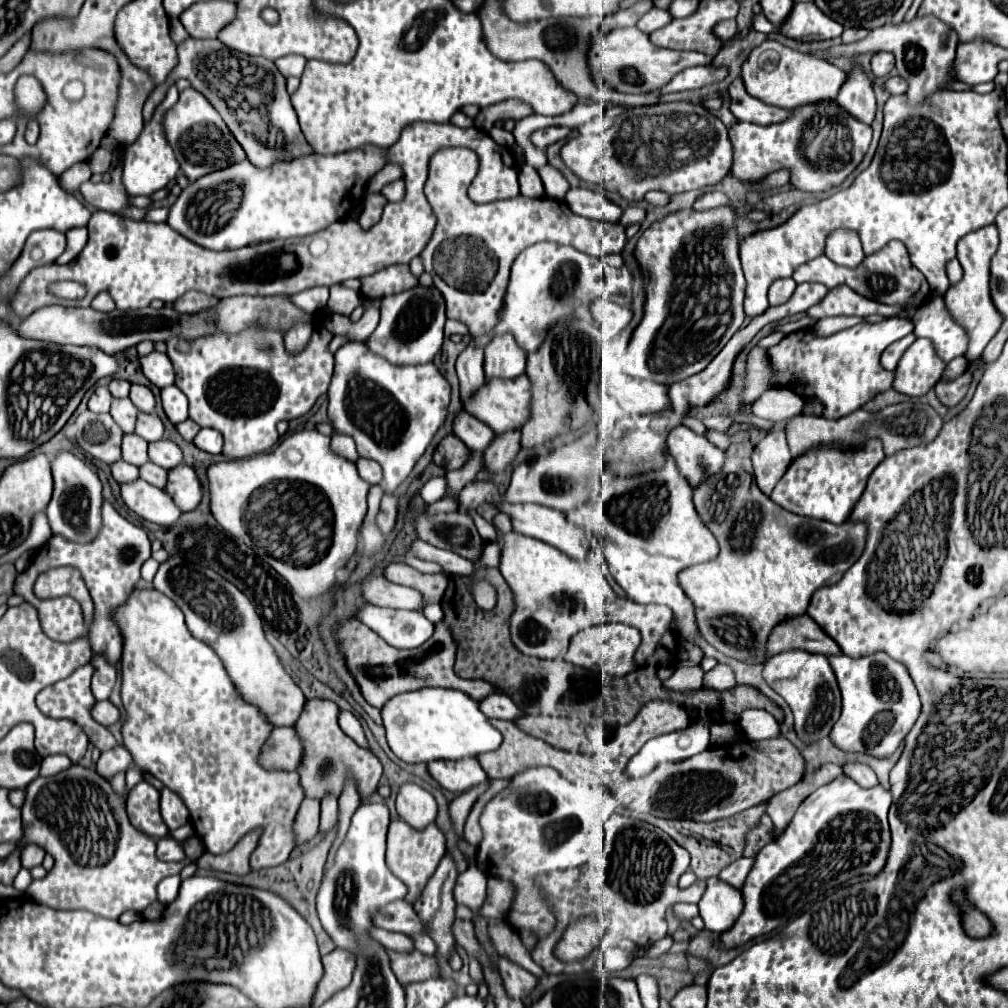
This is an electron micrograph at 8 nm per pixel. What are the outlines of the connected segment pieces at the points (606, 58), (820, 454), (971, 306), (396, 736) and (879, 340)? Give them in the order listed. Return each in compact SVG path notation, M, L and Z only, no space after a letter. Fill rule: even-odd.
M620 28L612 30L606 36L596 36L590 52L590 64L594 76L600 84L608 84L618 92L630 94L658 94L662 86L666 86L678 72L688 66L706 64L708 56L700 52L680 52L670 48L654 46L648 34L640 32L638 28Z
M868 440L866 448L862 448L860 452L842 452L836 448L812 450L790 464L788 472L776 484L770 498L794 514L842 524L850 516L852 506L860 498L860 494L864 492L870 472L882 462L882 458L884 450L880 440Z
M988 224L976 232L970 232L968 236L962 236L958 244L958 260L964 268L964 278L958 284L950 286L948 292L944 294L944 300L952 318L960 326L964 326L970 336L970 344L966 352L968 360L978 358L982 354L986 344L994 338L994 334L1004 322L1004 316L996 310L990 296L990 260L996 254L996 250L998 250L998 230L994 228L994 224Z
M424 688L406 692L384 704L382 720L392 752L404 762L412 764L432 760L460 760L492 752L502 744L502 734L480 710L478 700L472 700L460 690Z
M886 318L878 324L864 322L828 338L814 336L810 328L792 332L780 344L768 350L768 356L776 368L774 384L786 386L803 398L818 398L824 404L826 418L840 418L858 410L880 392L892 388L894 372L885 371L880 366L880 354L892 342L912 332L914 326L908 318Z

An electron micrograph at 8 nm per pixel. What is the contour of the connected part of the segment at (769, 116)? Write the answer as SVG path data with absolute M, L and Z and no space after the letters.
M736 78L730 84L728 94L732 98L730 110L740 122L752 122L758 126L772 126L772 124L780 124L792 116L792 110L776 110L774 106L768 106L756 98L748 96L748 92L744 90L742 78Z

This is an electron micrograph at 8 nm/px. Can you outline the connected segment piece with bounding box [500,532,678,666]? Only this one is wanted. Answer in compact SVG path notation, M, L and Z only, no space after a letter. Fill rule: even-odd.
M518 532L502 536L504 556L500 560L500 572L514 592L516 612L510 618L512 642L526 656L536 658L560 658L570 644L570 638L594 624L620 622L640 630L642 644L634 654L638 666L656 664L670 666L676 662L678 640L672 632L672 610L666 606L642 606L628 598L616 596L606 576L590 562L572 560L536 538L526 538Z

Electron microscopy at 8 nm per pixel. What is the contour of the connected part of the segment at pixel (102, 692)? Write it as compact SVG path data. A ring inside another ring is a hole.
M94 654L92 656L92 666L94 666L92 694L96 696L96 700L108 700L112 690L114 690L116 680L118 680L116 664L108 662L102 654Z

